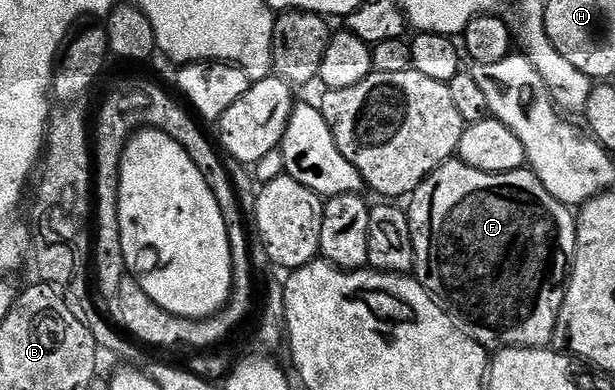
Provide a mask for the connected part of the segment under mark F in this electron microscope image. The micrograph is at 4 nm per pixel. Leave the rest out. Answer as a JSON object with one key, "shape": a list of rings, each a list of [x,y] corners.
{"shape":[[[452,158],[443,164],[440,168],[435,171],[431,176],[428,176],[426,180],[423,181],[423,185],[416,188],[413,195],[410,197],[409,203],[411,203],[411,208],[409,207],[409,215],[411,217],[411,241],[415,247],[415,272],[417,273],[417,279],[432,296],[438,298],[452,313],[455,312],[460,316],[458,319],[462,321],[464,325],[469,329],[472,336],[475,337],[476,341],[483,345],[484,348],[488,350],[498,350],[500,348],[546,348],[552,342],[551,339],[555,336],[555,327],[560,327],[561,324],[561,313],[563,310],[563,303],[567,297],[567,282],[571,274],[571,269],[573,267],[573,261],[575,259],[575,253],[579,247],[579,226],[577,223],[577,216],[574,211],[568,205],[563,204],[557,198],[553,198],[553,194],[549,194],[549,190],[545,190],[545,186],[536,178],[534,172],[530,170],[520,170],[517,172],[486,172],[485,170],[477,170],[473,166],[463,163],[462,160],[458,158]]]}

